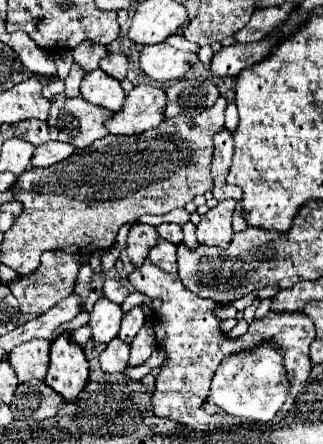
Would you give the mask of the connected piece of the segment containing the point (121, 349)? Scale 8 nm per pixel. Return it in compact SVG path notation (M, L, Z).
M115 337L99 357L101 369L105 373L125 373L125 369L129 367L127 359L129 359L129 345L123 343L119 337Z

